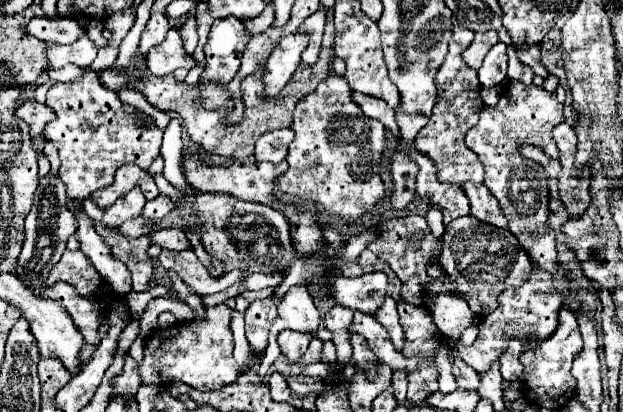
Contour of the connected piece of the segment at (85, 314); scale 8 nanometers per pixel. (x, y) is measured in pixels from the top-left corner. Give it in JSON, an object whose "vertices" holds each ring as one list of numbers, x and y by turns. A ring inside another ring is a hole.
{"vertices":[[57,282,49,290,45,290,43,298,53,298,59,304,63,304,63,308,69,312,69,316,73,318,75,326,79,328,87,344,97,346,101,342,99,340,99,326,101,326,99,312,101,310,95,302,91,302,89,298,83,298,81,294,77,294,73,286,67,286,63,282]]}

